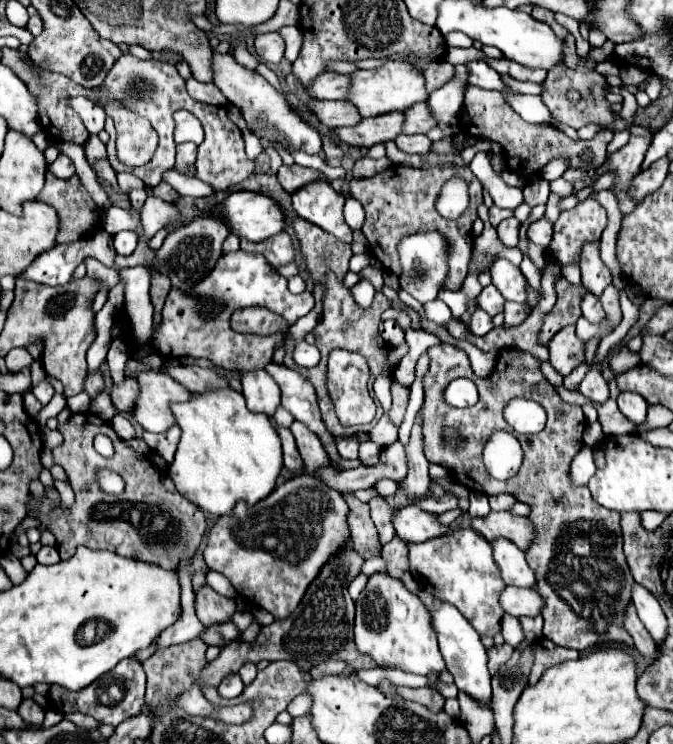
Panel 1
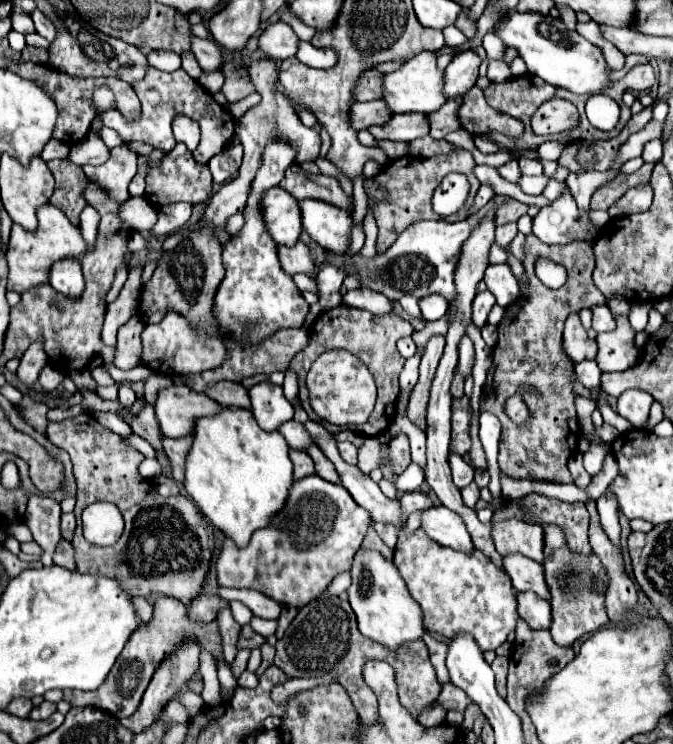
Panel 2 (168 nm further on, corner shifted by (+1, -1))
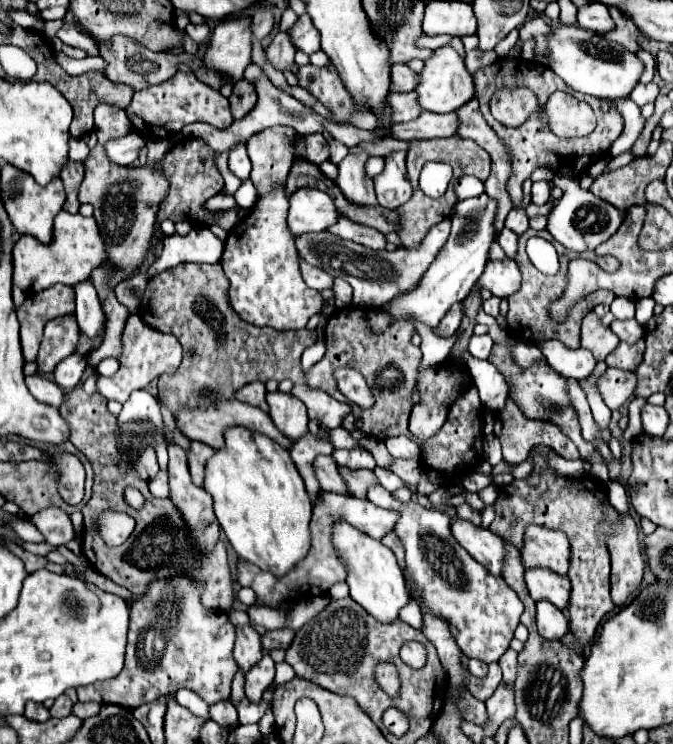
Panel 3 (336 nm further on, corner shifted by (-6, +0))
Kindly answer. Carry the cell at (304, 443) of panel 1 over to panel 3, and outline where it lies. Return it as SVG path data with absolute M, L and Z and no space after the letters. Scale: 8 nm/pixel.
M339 467L339 475L341 479L345 481L345 487L351 495L357 495L361 499L365 499L365 493L367 493L367 487L371 483L377 481L375 473L373 471L367 471L367 469L349 469L349 467Z

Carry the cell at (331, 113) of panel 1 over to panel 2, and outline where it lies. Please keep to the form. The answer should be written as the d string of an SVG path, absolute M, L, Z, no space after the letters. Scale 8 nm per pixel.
M372 100L372 102L354 102L350 108L350 120L352 126L362 130L370 128L374 124L386 124L392 118L392 110L384 100Z

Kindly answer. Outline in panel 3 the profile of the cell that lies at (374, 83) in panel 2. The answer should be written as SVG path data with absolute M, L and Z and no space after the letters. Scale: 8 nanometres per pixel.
M393 65L391 67L391 91L413 91L417 85L417 73L411 71L407 65Z

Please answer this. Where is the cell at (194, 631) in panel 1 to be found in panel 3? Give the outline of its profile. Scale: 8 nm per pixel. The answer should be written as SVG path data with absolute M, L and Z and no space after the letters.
M243 697L235 707L239 713L239 723L247 725L247 723L257 723L265 715L265 711L271 709L271 703L265 699L261 699L259 703L251 703L251 699Z

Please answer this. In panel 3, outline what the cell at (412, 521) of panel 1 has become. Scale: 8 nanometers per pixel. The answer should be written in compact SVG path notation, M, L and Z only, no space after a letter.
M459 517L451 521L451 533L475 561L485 565L493 575L501 575L503 541L499 539L499 535L491 533L489 529L475 527L471 521Z

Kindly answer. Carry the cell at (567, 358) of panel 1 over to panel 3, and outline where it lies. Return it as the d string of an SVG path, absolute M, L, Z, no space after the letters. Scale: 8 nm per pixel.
M591 311L583 317L581 325L581 347L589 349L597 361L605 359L615 347L619 345L619 339L609 327L601 325L601 319Z

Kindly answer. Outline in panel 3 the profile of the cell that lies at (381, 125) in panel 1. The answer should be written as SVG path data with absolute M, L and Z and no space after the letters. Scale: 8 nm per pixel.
M423 111L417 119L409 123L397 123L389 127L389 135L403 141L413 139L437 139L437 137L451 137L457 131L457 115L455 113L427 113Z

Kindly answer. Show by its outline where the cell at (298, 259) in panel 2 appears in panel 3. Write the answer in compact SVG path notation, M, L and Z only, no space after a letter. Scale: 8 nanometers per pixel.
M299 257L299 269L301 269L301 275L303 275L303 279L305 279L305 283L311 287L311 289L317 289L317 291L321 291L321 289L331 289L333 287L333 279L331 279L331 275L327 275L323 269L319 269L319 267L311 267L307 261L303 261L301 257Z

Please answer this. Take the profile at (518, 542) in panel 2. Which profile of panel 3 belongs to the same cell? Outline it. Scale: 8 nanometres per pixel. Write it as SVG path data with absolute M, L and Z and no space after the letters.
M529 525L523 537L521 563L525 567L547 567L559 575L569 569L569 541L563 531Z

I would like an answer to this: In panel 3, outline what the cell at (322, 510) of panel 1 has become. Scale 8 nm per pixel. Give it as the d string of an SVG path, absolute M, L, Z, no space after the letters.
M323 491L323 495L319 495L319 503L313 501L313 517L309 523L311 549L309 549L307 557L301 559L287 575L283 575L279 579L275 575L271 575L269 571L263 571L263 569L255 567L253 563L247 563L245 559L239 559L237 561L237 581L241 587L251 587L257 593L257 605L269 605L269 607L277 607L281 601L289 601L293 597L295 597L295 601L301 601L307 597L325 595L335 583L341 583L347 577L345 563L339 559L339 553L335 551L335 547L331 543L331 527L339 519L345 519L349 525L357 527L359 531L365 531L369 537L381 539L387 531L393 531L397 517L399 515L395 511L375 507L367 499L359 499L355 495L339 495L339 493Z

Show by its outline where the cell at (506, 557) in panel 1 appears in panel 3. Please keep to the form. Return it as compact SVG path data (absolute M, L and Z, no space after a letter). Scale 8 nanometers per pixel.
M533 567L533 569L525 569L525 583L533 601L549 599L559 609L567 607L567 601L571 595L569 577L555 575L553 571L547 571L541 567Z

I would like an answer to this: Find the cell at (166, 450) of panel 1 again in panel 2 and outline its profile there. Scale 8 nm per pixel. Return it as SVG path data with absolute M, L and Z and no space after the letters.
M192 436L164 438L164 452L168 454L168 460L170 460L172 478L178 484L184 484L184 462L186 462L186 454L190 446L192 446Z

